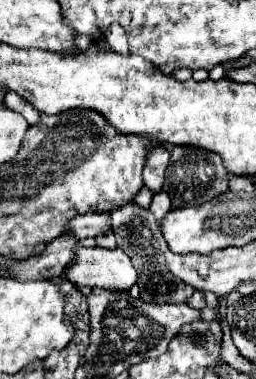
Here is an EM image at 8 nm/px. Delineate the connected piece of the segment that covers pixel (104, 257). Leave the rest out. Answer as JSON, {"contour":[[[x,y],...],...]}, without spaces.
{"contour":[[[79,246],[71,268],[65,270],[67,280],[75,286],[107,288],[107,290],[131,290],[137,282],[137,270],[131,258],[121,250],[107,248],[85,248]]]}

